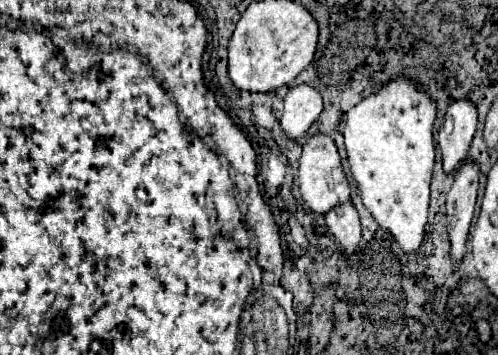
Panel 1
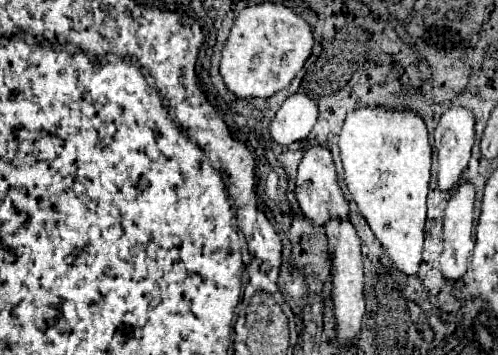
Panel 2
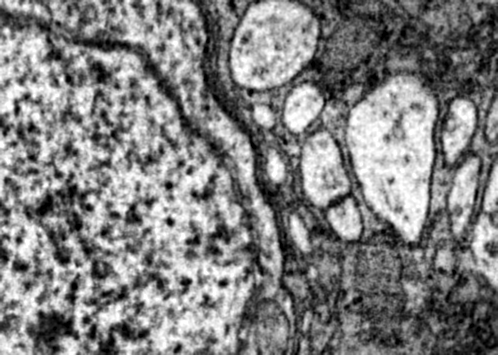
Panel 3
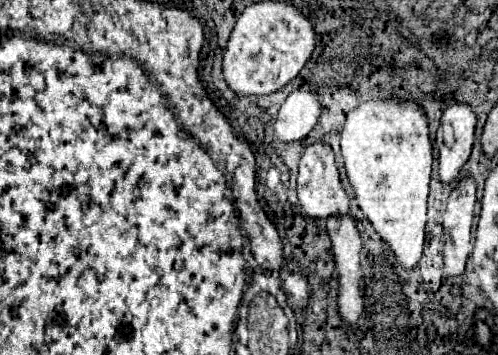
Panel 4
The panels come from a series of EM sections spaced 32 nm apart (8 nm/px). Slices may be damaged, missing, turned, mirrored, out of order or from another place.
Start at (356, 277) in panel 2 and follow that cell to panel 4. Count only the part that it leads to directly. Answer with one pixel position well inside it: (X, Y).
(346, 239)

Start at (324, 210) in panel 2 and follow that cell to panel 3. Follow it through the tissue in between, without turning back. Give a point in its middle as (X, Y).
(325, 179)

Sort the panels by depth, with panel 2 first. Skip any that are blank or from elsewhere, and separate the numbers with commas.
2, 4, 1, 3

